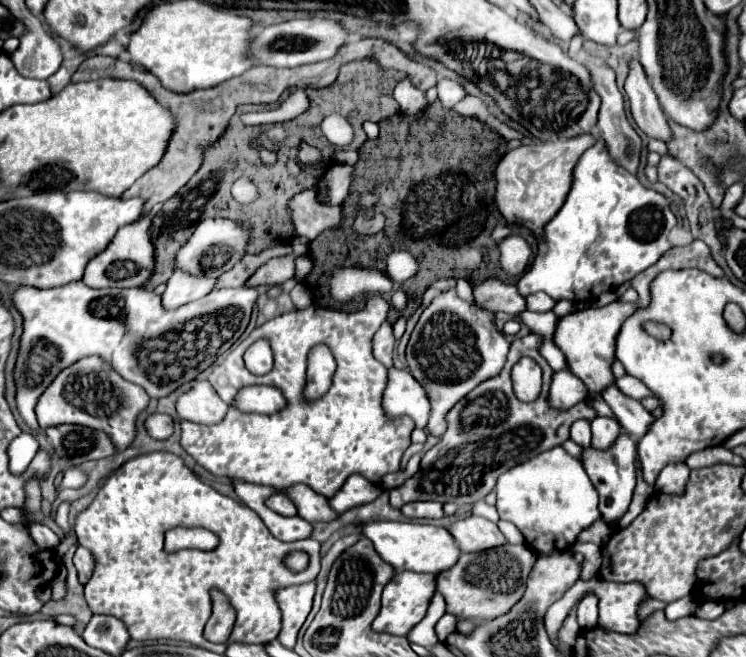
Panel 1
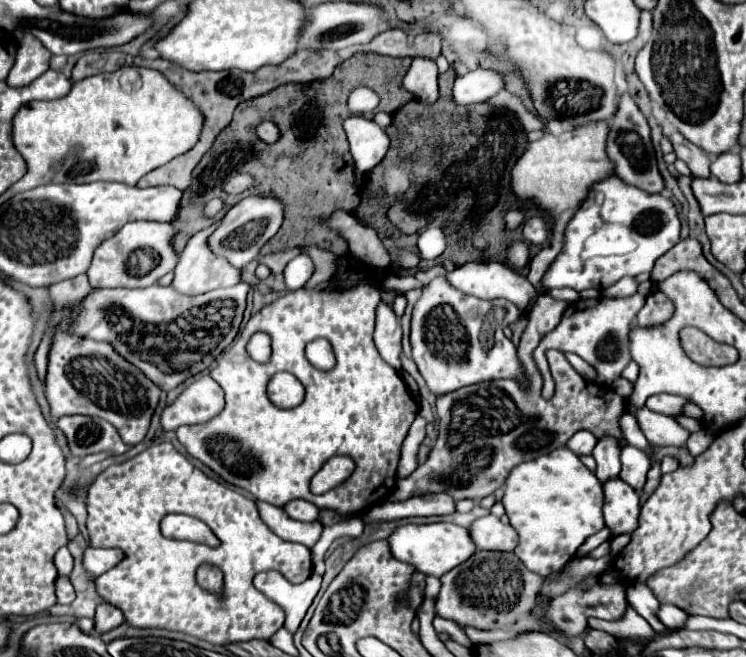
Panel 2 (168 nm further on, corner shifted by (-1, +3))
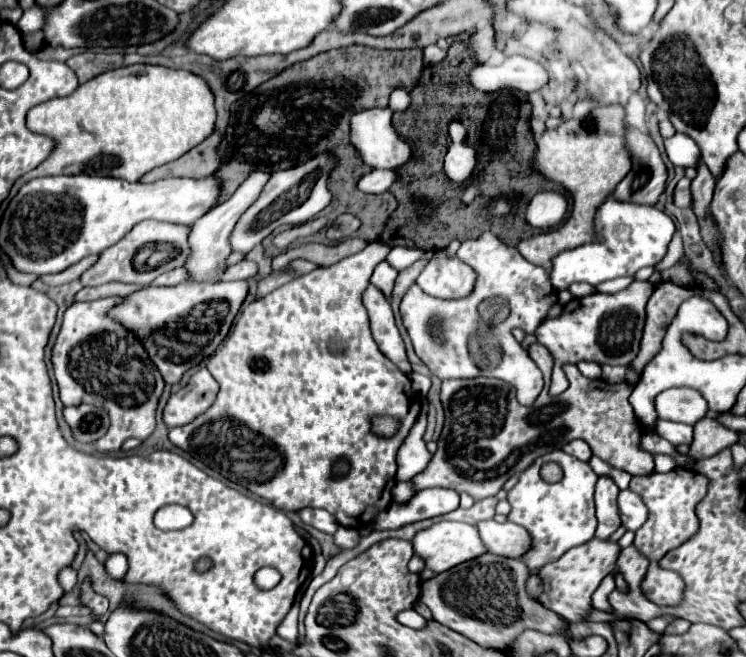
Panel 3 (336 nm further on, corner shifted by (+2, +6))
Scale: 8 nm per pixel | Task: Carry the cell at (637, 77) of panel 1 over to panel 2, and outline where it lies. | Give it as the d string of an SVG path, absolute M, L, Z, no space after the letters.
M679 131L671 133L669 139L673 143L673 149L675 149L677 157L687 163L687 167L693 173L693 177L701 177L701 179L709 179L711 177L711 171L709 171L711 161L707 157L707 153L703 153L703 149L699 149L693 143L689 143Z

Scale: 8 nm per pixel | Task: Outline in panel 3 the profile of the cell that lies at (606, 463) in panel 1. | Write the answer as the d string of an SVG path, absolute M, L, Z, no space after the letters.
M622 490L618 494L618 514L620 514L622 526L626 530L636 532L646 522L648 510L638 494L634 494L632 490Z

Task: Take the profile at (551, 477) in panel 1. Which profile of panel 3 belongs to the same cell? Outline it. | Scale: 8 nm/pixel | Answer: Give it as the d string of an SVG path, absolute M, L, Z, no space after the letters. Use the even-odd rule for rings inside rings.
M564 450L548 452L534 460L530 468L526 468L518 476L518 484L508 492L508 502L512 506L508 520L514 524L520 524L528 530L532 536L530 550L522 554L522 562L530 570L538 570L554 560L558 560L566 550L580 546L588 542L594 536L596 530L596 516L594 516L594 484L596 474L588 466L588 462L582 462L578 458L572 458ZM546 462L556 462L562 466L564 476L556 484L548 484L540 478L540 468Z

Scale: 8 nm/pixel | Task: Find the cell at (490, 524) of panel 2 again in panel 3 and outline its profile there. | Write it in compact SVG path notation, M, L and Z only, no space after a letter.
M484 520L478 524L478 532L486 550L498 556L520 558L530 546L528 532L514 522L500 524L496 520Z

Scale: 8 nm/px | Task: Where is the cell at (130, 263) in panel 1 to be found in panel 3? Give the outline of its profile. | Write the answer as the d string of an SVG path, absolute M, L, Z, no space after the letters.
M144 220L136 224L120 242L100 252L98 260L80 276L82 286L100 286L108 282L124 282L148 286L156 276L184 264L188 256L188 228L158 220Z

